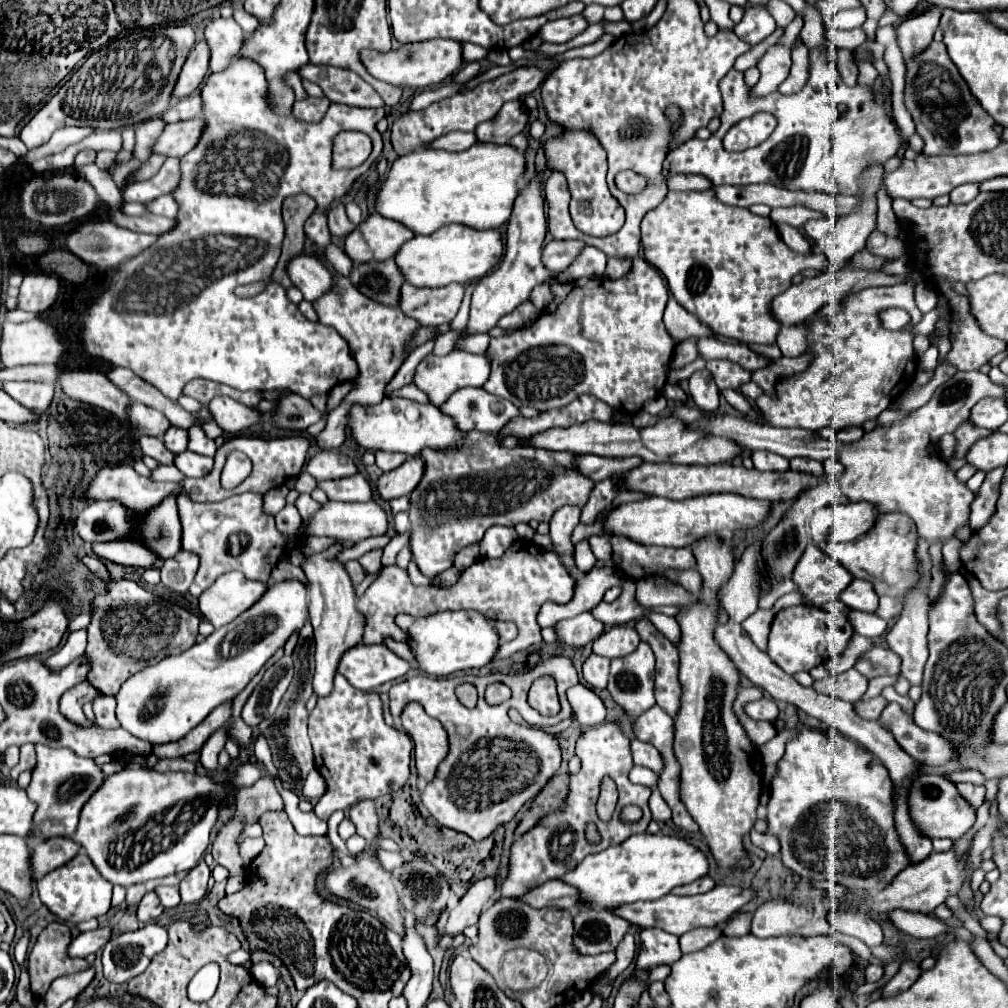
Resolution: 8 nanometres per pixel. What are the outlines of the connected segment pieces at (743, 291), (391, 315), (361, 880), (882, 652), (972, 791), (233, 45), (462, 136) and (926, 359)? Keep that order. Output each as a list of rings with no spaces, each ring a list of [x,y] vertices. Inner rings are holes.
[[[712,190],[668,192],[664,202],[642,220],[642,244],[646,260],[664,274],[672,296],[682,304],[682,308],[694,312],[712,332],[738,338],[746,344],[774,344],[780,324],[768,310],[770,300],[788,290],[798,272],[810,268],[823,270],[828,265],[822,254],[792,252],[778,238],[776,226],[770,218],[754,216],[746,208],[726,206],[716,200]]]
[[[336,270],[332,272],[334,276],[338,276],[338,284],[342,284],[342,288],[332,288],[326,292],[326,296],[320,296],[318,300],[314,300],[314,310],[322,324],[336,328],[338,334],[346,338],[346,342],[350,344],[352,356],[358,362],[360,376],[354,380],[356,388],[342,400],[342,404],[334,412],[330,412],[326,428],[316,436],[318,446],[324,450],[334,450],[344,442],[346,422],[348,422],[346,414],[348,414],[350,404],[368,406],[368,404],[378,404],[384,398],[386,384],[392,380],[392,376],[402,364],[402,358],[404,358],[402,346],[408,342],[410,334],[418,328],[418,322],[404,316],[396,306],[386,306],[386,304],[378,304],[370,300],[368,296],[360,294],[346,276],[338,274]]]
[[[374,852],[372,854],[364,854],[364,856],[358,856],[356,858],[356,864],[346,868],[346,870],[336,870],[332,868],[326,876],[326,886],[330,888],[332,894],[344,898],[344,900],[350,900],[352,904],[360,906],[362,910],[368,910],[372,916],[376,916],[386,928],[398,932],[402,938],[404,938],[404,916],[400,912],[400,902],[398,902],[398,890],[392,882],[392,876],[378,864],[378,860],[374,858]]]
[[[874,646],[870,652],[866,652],[854,666],[860,674],[866,678],[876,676],[898,676],[900,674],[900,656],[890,652],[890,648]]]
[[[956,784],[958,792],[962,798],[968,800],[968,804],[976,810],[984,802],[984,786],[974,786],[974,784]]]
[[[212,18],[204,28],[204,40],[210,44],[210,72],[220,72],[238,56],[244,32],[234,18]]]
[[[450,132],[440,136],[438,140],[432,140],[426,148],[434,148],[434,150],[468,150],[470,146],[474,146],[476,136],[474,132]]]
[[[930,346],[930,348],[920,356],[918,370],[922,370],[922,372],[934,372],[936,366],[938,366],[938,348],[936,348],[936,346]]]

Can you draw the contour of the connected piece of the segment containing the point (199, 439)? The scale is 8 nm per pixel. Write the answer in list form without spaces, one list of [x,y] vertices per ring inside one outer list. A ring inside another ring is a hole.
[[[190,426],[188,428],[188,440],[190,440],[188,450],[194,450],[194,452],[204,454],[204,456],[214,456],[216,444],[214,444],[214,440],[210,440],[210,438],[204,436],[204,432],[202,432],[200,426]]]

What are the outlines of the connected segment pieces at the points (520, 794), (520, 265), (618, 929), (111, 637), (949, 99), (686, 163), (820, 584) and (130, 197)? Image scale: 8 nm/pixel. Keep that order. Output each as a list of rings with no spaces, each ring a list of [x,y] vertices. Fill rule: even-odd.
[[[554,656],[554,658],[550,658],[550,660],[546,660],[546,662],[542,662],[542,664],[538,664],[538,666],[536,666],[536,668],[534,668],[534,670],[530,670],[530,672],[526,672],[526,674],[488,674],[488,676],[456,676],[456,678],[432,678],[432,676],[426,676],[426,674],[414,674],[414,676],[410,676],[410,678],[406,678],[406,680],[402,680],[402,682],[398,682],[398,684],[394,684],[394,686],[392,686],[392,688],[390,688],[390,710],[392,710],[392,714],[394,714],[394,716],[398,716],[398,714],[400,714],[400,712],[402,712],[402,708],[404,708],[404,706],[406,706],[406,704],[408,704],[408,702],[410,702],[410,700],[414,700],[414,702],[420,702],[420,704],[422,704],[422,706],[424,706],[424,710],[426,710],[426,714],[428,714],[428,716],[432,716],[432,718],[436,718],[436,720],[440,720],[440,722],[442,722],[442,726],[444,726],[444,728],[446,728],[446,732],[448,732],[448,738],[450,738],[450,748],[448,748],[448,756],[446,756],[446,760],[442,760],[442,764],[440,764],[440,766],[438,766],[438,772],[436,772],[436,776],[434,776],[434,780],[430,780],[430,782],[426,782],[426,784],[424,784],[424,790],[422,790],[422,788],[420,788],[420,798],[422,798],[422,804],[424,804],[424,806],[426,806],[426,808],[428,808],[428,812],[430,812],[430,814],[432,814],[432,816],[434,816],[434,818],[436,818],[436,820],[438,820],[438,822],[440,822],[440,824],[442,824],[442,826],[446,826],[446,828],[452,828],[452,830],[458,830],[458,832],[464,832],[464,834],[468,834],[468,836],[470,836],[470,838],[474,838],[474,840],[482,840],[482,838],[486,838],[486,836],[490,836],[490,834],[492,834],[492,832],[494,832],[494,830],[496,830],[496,826],[498,826],[498,824],[506,824],[506,822],[510,822],[510,820],[512,820],[512,818],[514,818],[514,814],[516,814],[516,812],[518,812],[518,810],[520,810],[520,808],[522,808],[522,806],[524,806],[524,804],[526,804],[526,802],[530,802],[530,800],[532,800],[532,798],[534,798],[534,796],[536,796],[536,792],[538,792],[538,788],[542,788],[542,786],[544,786],[544,784],[546,784],[546,780],[550,780],[550,776],[552,776],[552,774],[556,774],[556,768],[558,768],[558,766],[560,766],[560,756],[561,756],[561,750],[560,750],[560,746],[558,746],[558,745],[559,745],[559,744],[558,744],[558,742],[557,742],[557,740],[554,740],[554,736],[550,736],[550,734],[546,734],[546,732],[542,732],[542,730],[538,730],[538,728],[533,728],[533,727],[531,727],[531,726],[529,726],[529,725],[535,725],[535,726],[539,726],[539,727],[547,727],[547,726],[553,726],[553,725],[556,725],[556,724],[558,724],[558,723],[559,723],[559,722],[562,722],[562,721],[563,721],[563,720],[564,720],[564,719],[566,719],[566,718],[568,718],[568,717],[570,717],[570,716],[571,716],[571,714],[572,714],[572,709],[571,709],[571,706],[570,706],[570,704],[569,704],[569,702],[568,702],[568,699],[567,699],[567,695],[566,695],[566,692],[567,692],[567,690],[568,690],[568,688],[570,688],[570,686],[574,686],[574,684],[578,684],[578,676],[576,676],[576,668],[574,668],[574,666],[572,666],[572,662],[570,662],[570,660],[568,660],[568,658],[564,658],[564,656]],[[540,676],[552,676],[552,678],[554,678],[554,680],[556,680],[556,687],[557,687],[557,693],[558,693],[558,696],[559,696],[559,701],[560,701],[560,705],[561,705],[561,709],[560,709],[560,712],[559,712],[559,713],[558,713],[558,714],[557,714],[557,715],[556,715],[556,716],[542,716],[542,715],[541,715],[541,714],[538,714],[538,712],[536,712],[536,710],[534,710],[534,709],[533,709],[533,708],[530,708],[530,706],[528,706],[528,704],[526,704],[526,700],[518,700],[518,704],[512,704],[512,702],[504,702],[504,704],[500,704],[500,706],[490,706],[490,704],[486,704],[486,700],[484,700],[484,688],[486,688],[486,686],[488,686],[488,684],[490,684],[490,682],[504,682],[504,684],[508,684],[508,686],[510,686],[510,688],[512,688],[512,696],[518,696],[518,688],[528,688],[528,684],[532,684],[532,682],[534,682],[534,680],[536,680],[536,678],[540,678]],[[462,682],[470,682],[470,684],[474,684],[474,686],[476,686],[476,688],[478,688],[478,704],[476,704],[476,708],[474,708],[474,710],[468,710],[468,708],[464,708],[464,706],[462,706],[462,704],[460,704],[460,702],[458,702],[458,698],[456,698],[456,696],[454,696],[454,688],[456,688],[456,686],[458,686],[458,684],[462,684]],[[508,704],[512,704],[512,706],[514,706],[514,708],[516,708],[516,710],[517,710],[517,711],[518,711],[518,712],[519,712],[519,713],[520,713],[520,716],[522,716],[522,718],[523,718],[523,719],[524,719],[524,720],[525,720],[525,722],[526,722],[526,723],[528,723],[528,724],[529,724],[529,725],[526,725],[526,724],[515,724],[515,723],[514,723],[514,722],[512,722],[512,720],[510,720],[510,718],[508,718],[508,710],[510,710],[510,708],[512,708],[512,706],[508,706]]]
[[[536,172],[534,178],[520,190],[518,200],[514,200],[514,212],[506,228],[506,252],[502,256],[502,264],[498,264],[494,272],[486,274],[472,292],[470,322],[466,326],[470,334],[488,332],[490,328],[494,328],[502,316],[510,314],[518,304],[528,300],[536,284],[542,284],[546,278],[554,276],[540,262],[540,250],[542,250],[542,242],[546,236],[544,186],[542,184],[544,184],[544,174]]]
[[[580,912],[574,916],[574,944],[582,954],[614,952],[630,930],[630,922],[612,912]]]
[[[96,558],[96,562],[84,562],[84,566],[106,584],[106,592],[96,594],[92,602],[92,620],[86,628],[88,646],[84,656],[90,660],[88,682],[94,684],[94,688],[104,694],[116,694],[134,672],[158,664],[166,656],[182,654],[196,642],[198,616],[146,592],[132,580],[112,580],[100,558]]]
[[[932,42],[906,64],[904,104],[912,114],[916,132],[924,140],[924,154],[976,154],[1000,144],[1002,128],[986,114],[968,90],[954,62],[948,58],[944,42]]]
[[[814,50],[810,54],[810,84],[798,94],[782,96],[772,92],[770,96],[752,98],[750,88],[744,82],[742,72],[730,70],[720,80],[720,92],[724,100],[724,112],[720,116],[720,130],[708,140],[692,138],[678,146],[664,160],[662,178],[668,180],[674,174],[700,174],[714,186],[718,184],[756,184],[774,182],[788,190],[828,192],[828,194],[854,194],[856,180],[870,162],[886,162],[896,156],[902,138],[896,124],[888,116],[888,110],[876,102],[874,90],[868,86],[848,88],[842,84],[836,70],[836,54],[830,58],[824,52]],[[754,112],[772,112],[778,120],[772,136],[754,148],[742,152],[728,152],[722,146],[724,134],[742,118]]]
[[[814,544],[806,546],[792,578],[798,584],[798,590],[806,596],[808,604],[814,606],[824,606],[826,602],[836,600],[852,582],[852,574]]]
[[[168,158],[160,172],[148,180],[128,184],[124,188],[124,202],[150,202],[164,194],[170,194],[180,180],[178,158]]]

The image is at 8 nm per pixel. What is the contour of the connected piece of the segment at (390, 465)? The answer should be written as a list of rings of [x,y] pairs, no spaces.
[[[382,450],[376,452],[376,464],[384,472],[390,472],[390,470],[402,466],[404,462],[406,462],[406,456],[402,452],[382,452]]]

